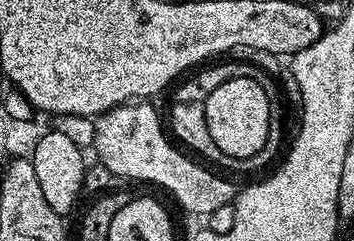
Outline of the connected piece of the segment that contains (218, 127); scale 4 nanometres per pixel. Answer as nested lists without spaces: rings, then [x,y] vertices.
[[[232,77],[232,81],[224,81],[224,85],[208,93],[205,105],[208,133],[212,133],[216,149],[228,153],[228,157],[251,159],[271,142],[272,120],[268,96],[259,83],[252,81],[252,77]]]

